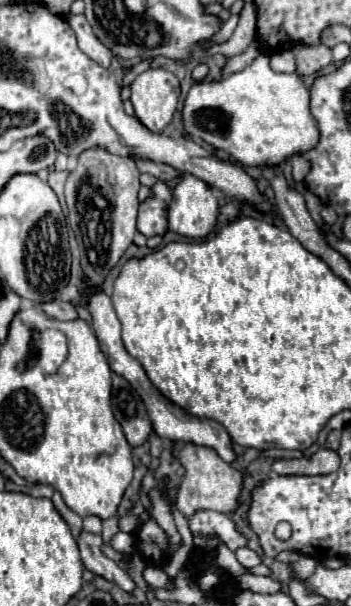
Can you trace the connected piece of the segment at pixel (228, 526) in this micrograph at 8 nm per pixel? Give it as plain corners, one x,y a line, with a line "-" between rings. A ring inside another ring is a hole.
198,511
188,519
192,533
204,533
204,535
218,535
222,543
226,543
230,549
244,547
246,539
236,531
232,519
226,513
218,511

